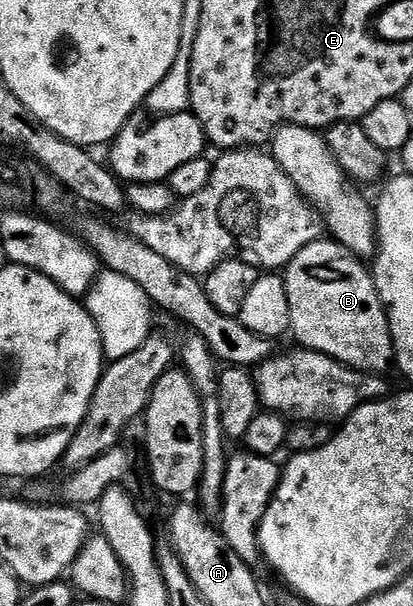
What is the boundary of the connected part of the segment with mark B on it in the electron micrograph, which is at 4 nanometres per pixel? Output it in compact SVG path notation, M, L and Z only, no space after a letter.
M320 238L314 240L309 246L305 246L287 263L285 271L282 273L283 281L285 282L285 294L289 294L289 318L291 319L291 332L296 336L298 343L304 348L311 349L312 352L320 352L329 358L333 358L337 362L341 362L350 368L356 368L359 372L370 372L372 374L383 374L388 370L387 367L392 367L395 359L395 347L391 341L391 331L389 330L389 322L387 321L387 312L383 309L381 298L375 289L375 277L369 271L362 259L357 256L352 256L346 248L342 248L340 244L336 244L330 238Z

